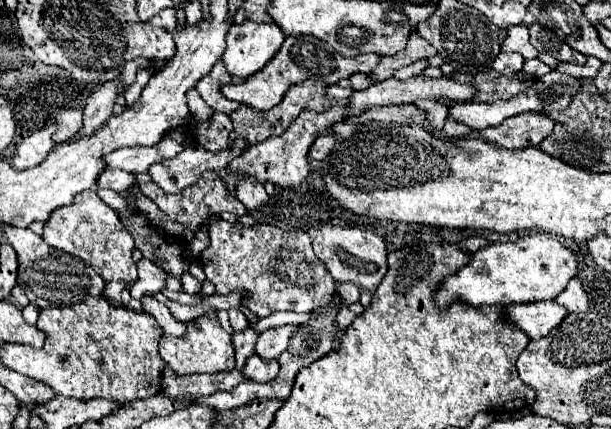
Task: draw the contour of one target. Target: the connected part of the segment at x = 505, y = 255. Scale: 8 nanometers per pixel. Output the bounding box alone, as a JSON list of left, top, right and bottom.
[435,232,577,308]

